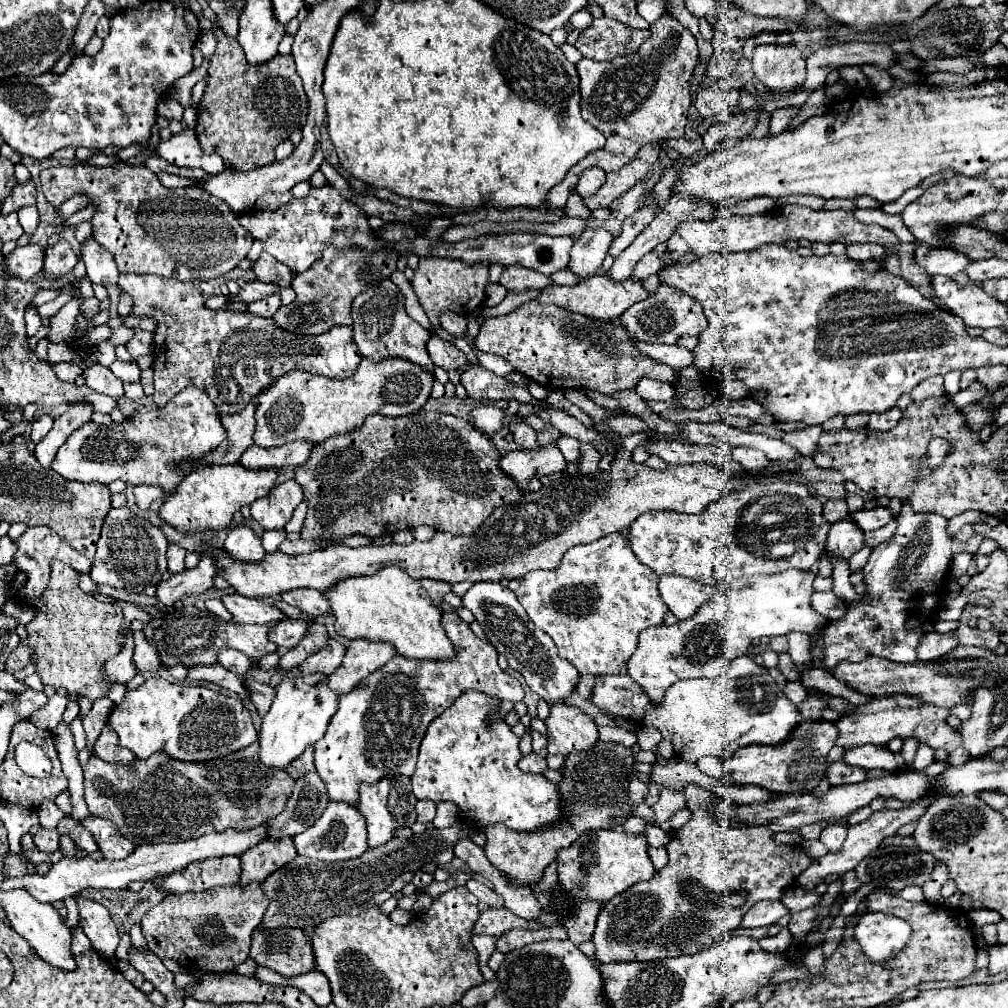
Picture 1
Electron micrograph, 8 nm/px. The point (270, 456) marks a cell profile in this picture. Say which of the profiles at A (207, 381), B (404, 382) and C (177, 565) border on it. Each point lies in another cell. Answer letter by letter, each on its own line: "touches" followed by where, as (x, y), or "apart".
A: apart
B: touches (283, 444)
C: apart

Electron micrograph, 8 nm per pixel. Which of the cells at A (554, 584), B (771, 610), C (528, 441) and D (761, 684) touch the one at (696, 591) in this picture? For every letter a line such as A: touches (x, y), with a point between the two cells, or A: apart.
A: touches (660, 596)
B: touches (701, 605)
C: apart
D: apart

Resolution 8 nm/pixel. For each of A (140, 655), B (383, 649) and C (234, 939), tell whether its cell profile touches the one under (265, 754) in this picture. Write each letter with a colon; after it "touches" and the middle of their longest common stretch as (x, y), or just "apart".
A: apart
B: touches (330, 688)
C: apart

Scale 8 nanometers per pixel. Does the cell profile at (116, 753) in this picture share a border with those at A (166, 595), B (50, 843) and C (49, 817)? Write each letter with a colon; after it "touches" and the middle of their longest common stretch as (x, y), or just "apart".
A: apart
B: apart
C: apart

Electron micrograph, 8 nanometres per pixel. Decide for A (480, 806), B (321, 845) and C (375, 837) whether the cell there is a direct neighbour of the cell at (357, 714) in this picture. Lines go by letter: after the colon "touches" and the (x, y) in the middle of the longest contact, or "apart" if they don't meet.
A: touches (443, 712)
B: touches (343, 802)
C: touches (378, 782)

